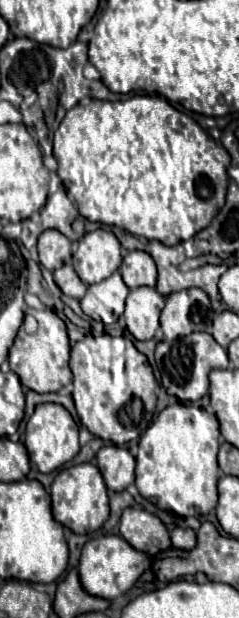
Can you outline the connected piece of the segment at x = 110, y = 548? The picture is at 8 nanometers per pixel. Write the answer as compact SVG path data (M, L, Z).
M106 534L102 538L94 538L84 544L78 574L80 574L82 586L86 588L86 592L90 592L92 596L104 598L104 600L114 600L122 596L126 590L130 590L134 582L140 578L140 574L150 570L150 566L152 562L144 552L130 548L130 544L126 544L126 540L122 540L120 536Z

